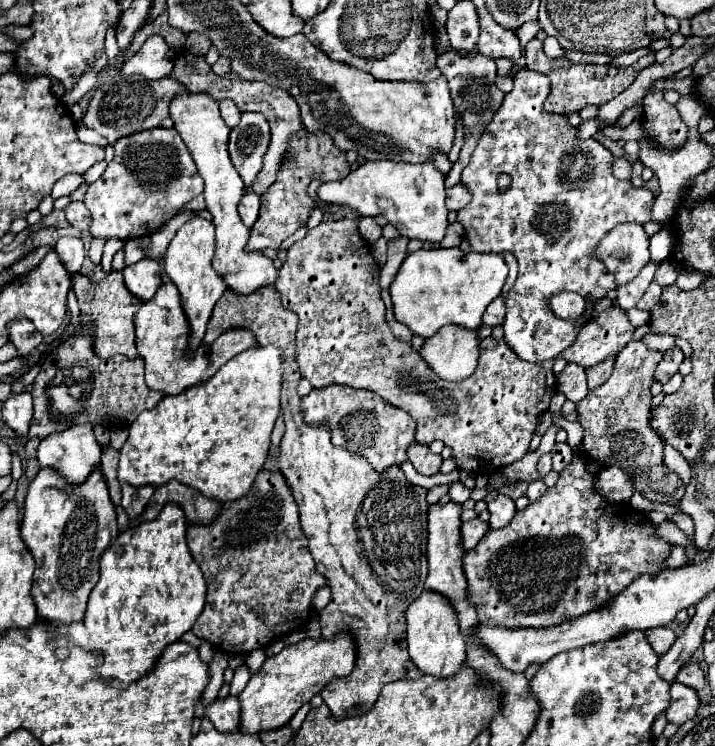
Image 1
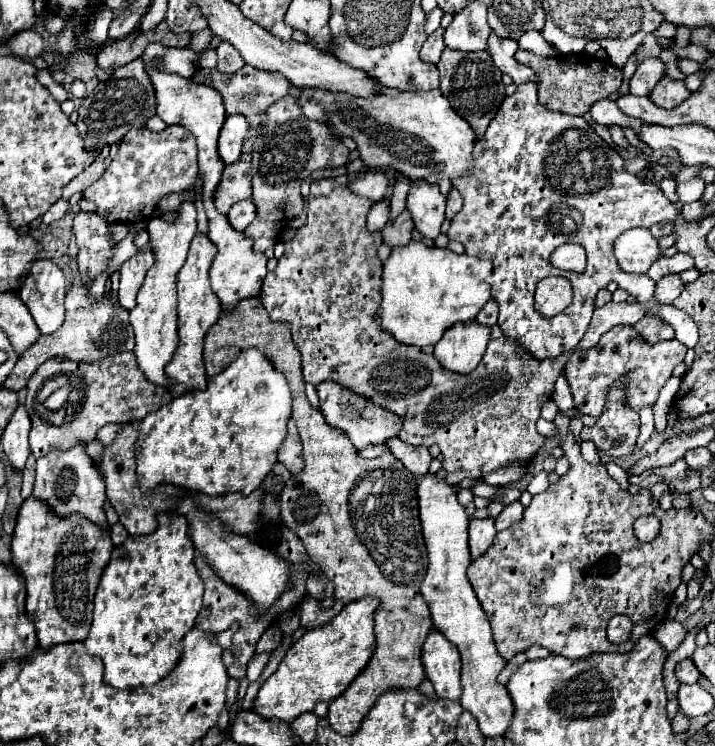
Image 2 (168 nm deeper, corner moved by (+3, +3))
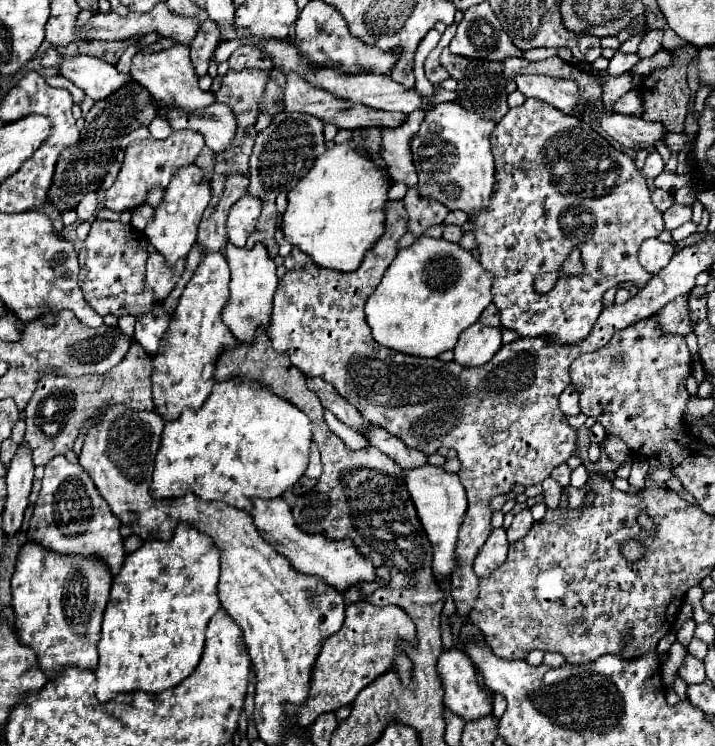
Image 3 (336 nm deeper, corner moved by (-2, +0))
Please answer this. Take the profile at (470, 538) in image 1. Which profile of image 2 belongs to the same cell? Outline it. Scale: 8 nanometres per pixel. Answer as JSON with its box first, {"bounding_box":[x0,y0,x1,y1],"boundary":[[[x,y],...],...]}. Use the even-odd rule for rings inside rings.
{"bounding_box":[468,518,496,558],"boundary":[[[484,518],[484,520],[470,520],[468,526],[468,534],[470,534],[470,554],[472,558],[478,558],[480,554],[484,554],[494,536],[496,536],[496,528],[494,528],[494,520],[492,518]]]}

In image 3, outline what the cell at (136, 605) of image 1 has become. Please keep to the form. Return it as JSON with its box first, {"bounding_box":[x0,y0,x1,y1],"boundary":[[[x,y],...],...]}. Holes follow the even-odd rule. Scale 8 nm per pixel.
{"bounding_box":[97,523,219,697],"boundary":[[[180,523],[171,541],[145,541],[135,553],[127,555],[121,573],[113,579],[111,599],[103,615],[99,641],[97,685],[111,697],[117,693],[161,693],[179,685],[197,667],[209,619],[219,609],[217,597],[219,551],[217,545],[189,524]]]}

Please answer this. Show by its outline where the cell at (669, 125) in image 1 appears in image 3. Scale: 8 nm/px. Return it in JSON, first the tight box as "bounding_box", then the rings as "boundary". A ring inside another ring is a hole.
{"bounding_box":[639,43,697,133],"boundary":[[[685,43],[681,49],[673,51],[671,55],[673,55],[673,65],[651,71],[647,77],[643,77],[643,81],[639,85],[641,99],[643,99],[643,115],[641,117],[651,123],[663,123],[663,127],[667,131],[683,133],[683,121],[685,121],[689,101],[691,101],[691,93],[687,87],[687,65],[697,57],[697,49]]]}

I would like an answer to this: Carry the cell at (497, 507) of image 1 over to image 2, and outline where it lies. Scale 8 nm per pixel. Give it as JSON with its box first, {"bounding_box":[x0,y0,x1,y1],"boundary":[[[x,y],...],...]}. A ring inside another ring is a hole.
{"bounding_box":[496,502,524,530],"boundary":[[[512,502],[512,504],[504,506],[504,510],[500,512],[500,516],[496,518],[496,528],[498,530],[506,530],[512,524],[520,522],[522,520],[522,512],[524,512],[524,506],[520,502]]]}

